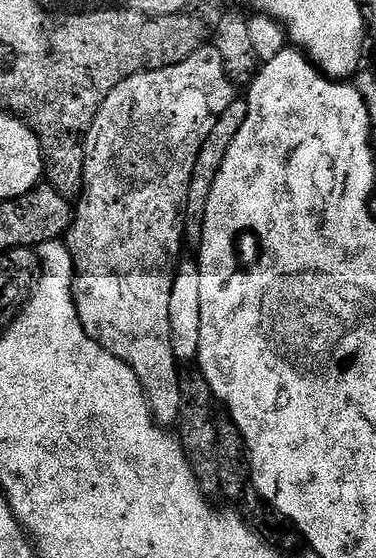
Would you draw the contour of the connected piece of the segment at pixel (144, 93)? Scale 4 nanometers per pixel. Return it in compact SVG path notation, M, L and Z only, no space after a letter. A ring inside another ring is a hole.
M211 43L202 45L199 51L195 51L190 57L183 59L183 63L162 69L149 69L145 73L136 73L123 83L119 83L119 87L115 87L115 91L111 91L111 95L107 95L107 99L103 99L103 103L91 123L89 134L85 137L85 188L82 189L73 210L71 227L63 238L71 251L75 270L73 298L77 301L79 319L83 323L85 334L100 343L111 355L125 361L127 367L131 367L131 371L135 371L145 392L149 410L153 412L153 418L162 427L173 427L178 424L183 404L181 396L183 373L177 370L179 362L171 347L171 283L175 283L177 267L183 257L181 245L183 246L185 235L187 191L191 187L191 175L195 175L195 159L199 159L199 147L203 147L207 135L211 135L215 123L219 123L219 115L223 115L223 111L227 111L227 107L231 107L231 103L235 99L233 92L235 92L235 86L223 67L223 58Z

